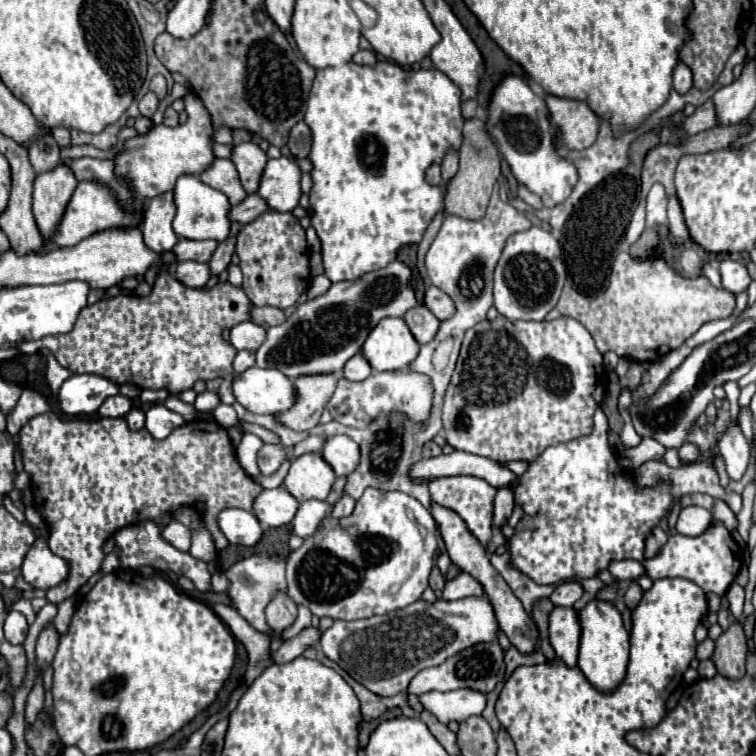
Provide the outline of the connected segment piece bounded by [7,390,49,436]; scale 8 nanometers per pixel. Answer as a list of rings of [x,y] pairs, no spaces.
[[[23,390],[19,402],[15,404],[15,408],[7,414],[7,432],[11,436],[15,436],[23,424],[27,424],[33,416],[43,414],[49,410],[47,400],[35,392],[35,390]]]

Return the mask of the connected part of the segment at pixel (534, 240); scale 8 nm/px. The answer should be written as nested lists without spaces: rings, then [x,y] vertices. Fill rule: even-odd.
[[[533,226],[525,232],[517,232],[507,238],[503,254],[495,268],[493,278],[493,298],[495,308],[507,320],[533,320],[543,322],[545,316],[555,308],[567,270],[561,258],[561,246],[551,236],[551,232]]]

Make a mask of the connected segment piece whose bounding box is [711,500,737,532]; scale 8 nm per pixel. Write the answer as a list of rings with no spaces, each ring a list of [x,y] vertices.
[[[715,500],[713,504],[713,510],[711,510],[731,532],[737,530],[737,514],[723,502],[723,500]]]

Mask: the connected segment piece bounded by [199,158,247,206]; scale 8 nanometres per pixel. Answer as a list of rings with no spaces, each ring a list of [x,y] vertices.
[[[215,158],[213,164],[199,174],[199,178],[205,184],[209,184],[211,188],[223,192],[229,198],[231,206],[239,204],[247,196],[247,192],[243,190],[243,186],[239,186],[239,176],[237,176],[237,170],[235,170],[235,166],[233,166],[231,160]]]

